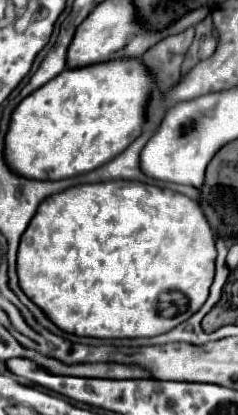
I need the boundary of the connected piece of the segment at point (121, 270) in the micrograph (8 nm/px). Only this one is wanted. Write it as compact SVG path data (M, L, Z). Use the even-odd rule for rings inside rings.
M103 181L103 183L87 183L65 189L61 193L51 195L39 205L39 211L35 213L27 231L23 233L23 243L19 245L17 273L19 273L21 289L27 293L27 297L33 303L37 303L47 313L47 317L65 333L73 333L81 337L99 337L99 339L123 339L123 337L133 339L133 337L153 337L171 331L173 327L189 319L195 311L199 311L209 297L209 287L215 275L215 257L217 257L215 235L197 201L181 193L175 193L171 189L161 189L139 181Z

